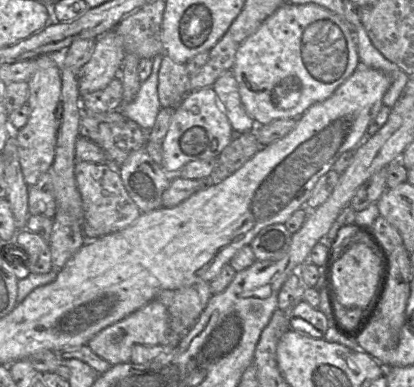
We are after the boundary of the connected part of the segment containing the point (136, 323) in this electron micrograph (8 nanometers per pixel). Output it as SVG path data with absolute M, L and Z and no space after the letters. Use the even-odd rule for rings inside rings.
M154 299L119 322L98 332L87 344L96 355L113 366L130 362L132 348L136 344L177 346L180 340L181 337L170 327L167 308Z

